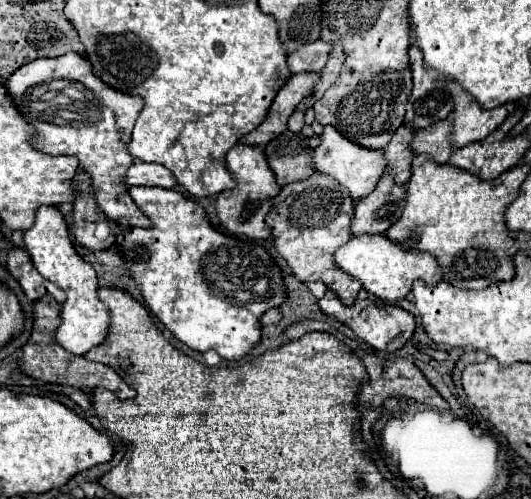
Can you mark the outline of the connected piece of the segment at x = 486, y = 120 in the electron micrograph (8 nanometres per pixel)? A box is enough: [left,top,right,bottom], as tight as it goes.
[449,89,515,149]

